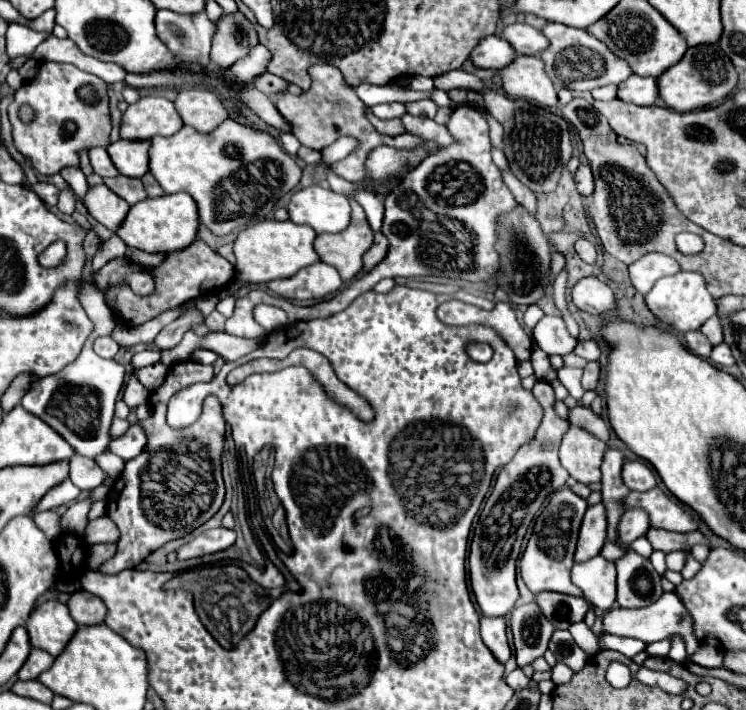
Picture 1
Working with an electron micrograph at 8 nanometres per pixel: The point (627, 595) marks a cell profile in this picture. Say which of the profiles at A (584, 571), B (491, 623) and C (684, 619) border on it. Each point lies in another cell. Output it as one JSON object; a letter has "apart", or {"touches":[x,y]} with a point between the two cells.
{"A":{"touches":[615,582]},"B":"apart","C":{"touches":[639,607]}}

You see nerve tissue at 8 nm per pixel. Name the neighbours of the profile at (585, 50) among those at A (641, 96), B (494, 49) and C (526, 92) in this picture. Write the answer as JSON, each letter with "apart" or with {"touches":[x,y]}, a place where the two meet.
{"A":{"touches":[624,79]},"B":"apart","C":{"touches":[547,74]}}

